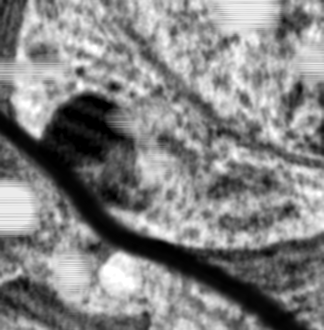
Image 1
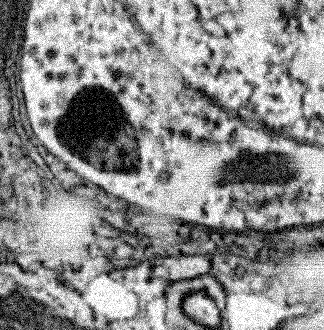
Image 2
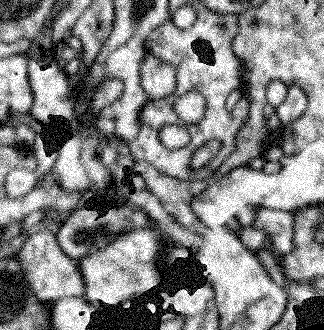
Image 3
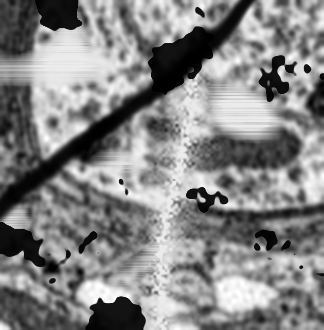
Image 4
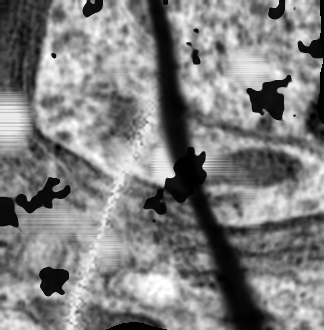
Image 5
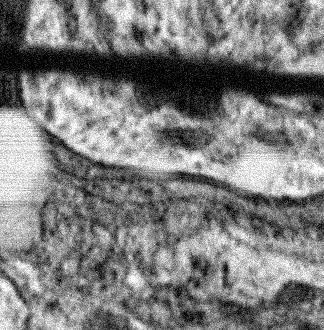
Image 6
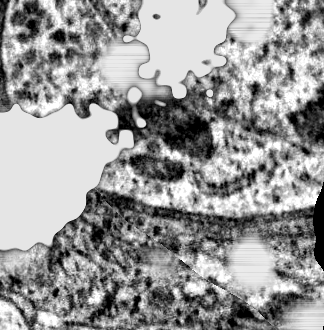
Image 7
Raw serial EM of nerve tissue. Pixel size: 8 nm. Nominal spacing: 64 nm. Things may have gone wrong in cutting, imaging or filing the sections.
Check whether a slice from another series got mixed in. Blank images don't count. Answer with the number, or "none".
3

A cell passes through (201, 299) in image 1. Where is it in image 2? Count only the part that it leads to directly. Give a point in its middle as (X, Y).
(200, 307)

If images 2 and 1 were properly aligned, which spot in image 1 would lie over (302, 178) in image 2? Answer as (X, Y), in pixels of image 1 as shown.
(292, 192)

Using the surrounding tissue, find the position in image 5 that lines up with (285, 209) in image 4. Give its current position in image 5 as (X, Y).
(267, 223)

